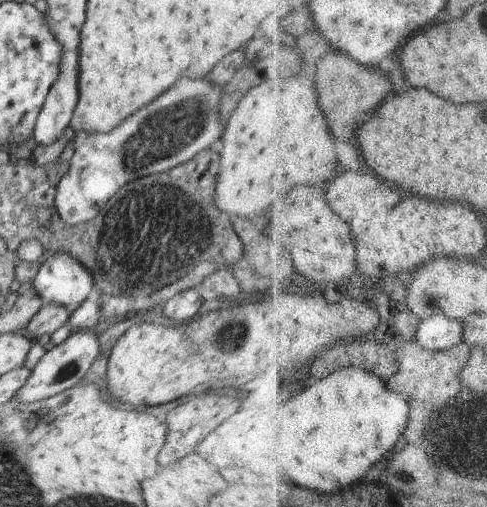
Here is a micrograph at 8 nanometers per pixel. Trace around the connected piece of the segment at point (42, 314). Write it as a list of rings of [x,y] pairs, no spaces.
[[[45,303],[43,307],[33,316],[33,319],[24,329],[34,341],[38,341],[42,335],[52,335],[61,326],[69,323],[72,311],[65,306],[54,303]]]

